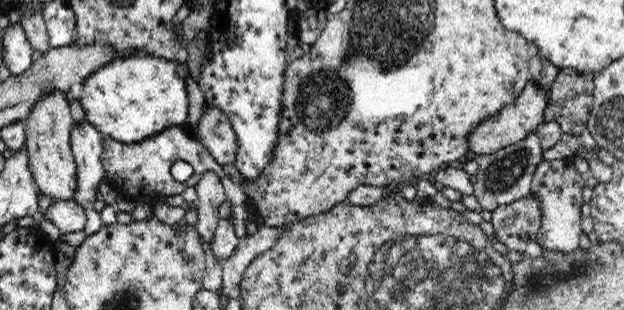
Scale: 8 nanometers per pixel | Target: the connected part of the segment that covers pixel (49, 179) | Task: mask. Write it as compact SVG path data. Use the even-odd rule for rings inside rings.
M52 90L44 98L40 98L32 107L32 112L25 119L28 149L28 168L32 170L33 180L36 182L40 195L50 196L51 200L73 200L76 193L76 163L71 149L71 128L75 123L70 115L70 106L64 92Z

